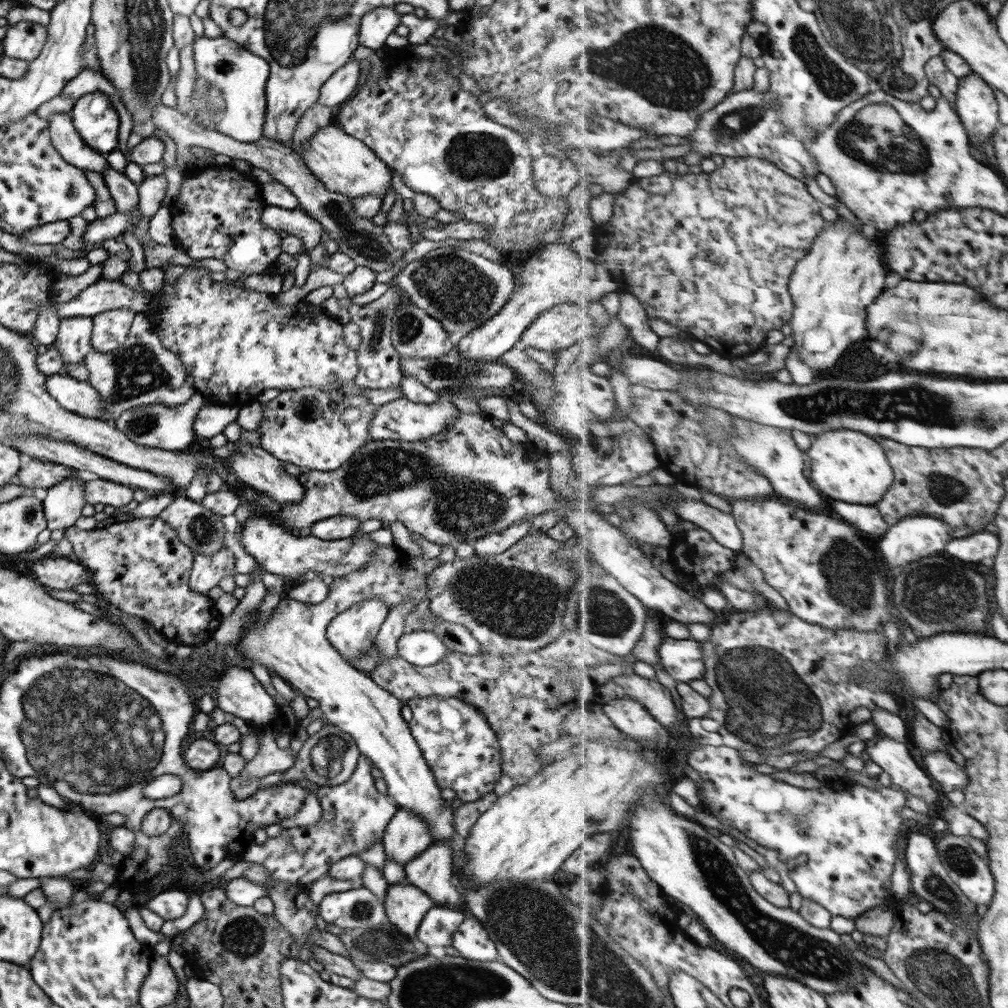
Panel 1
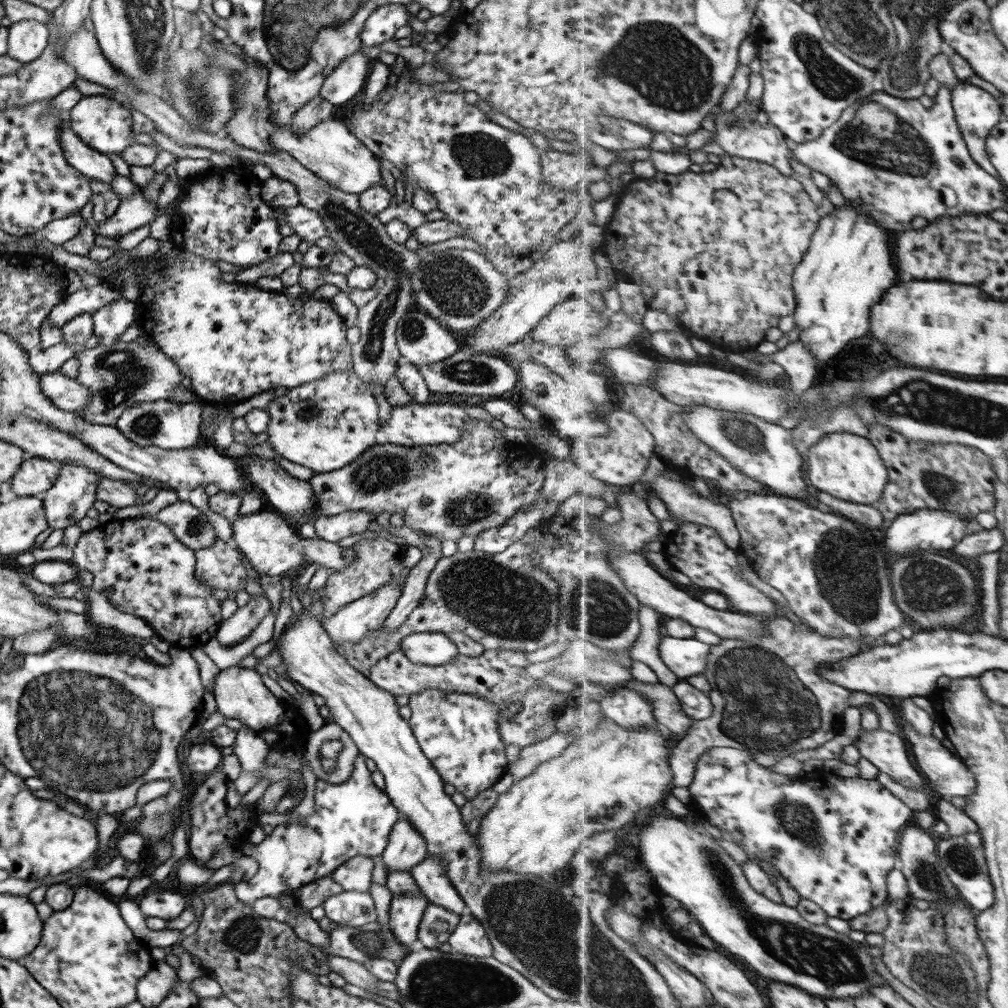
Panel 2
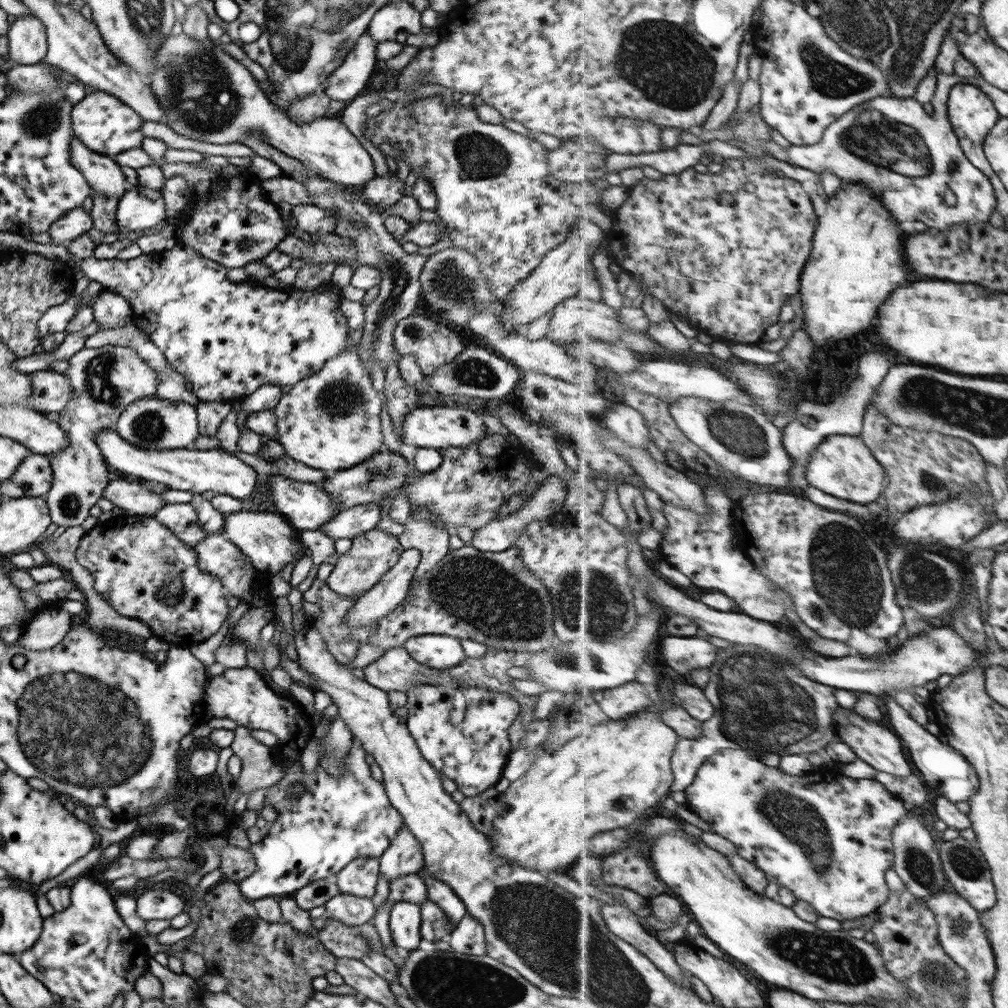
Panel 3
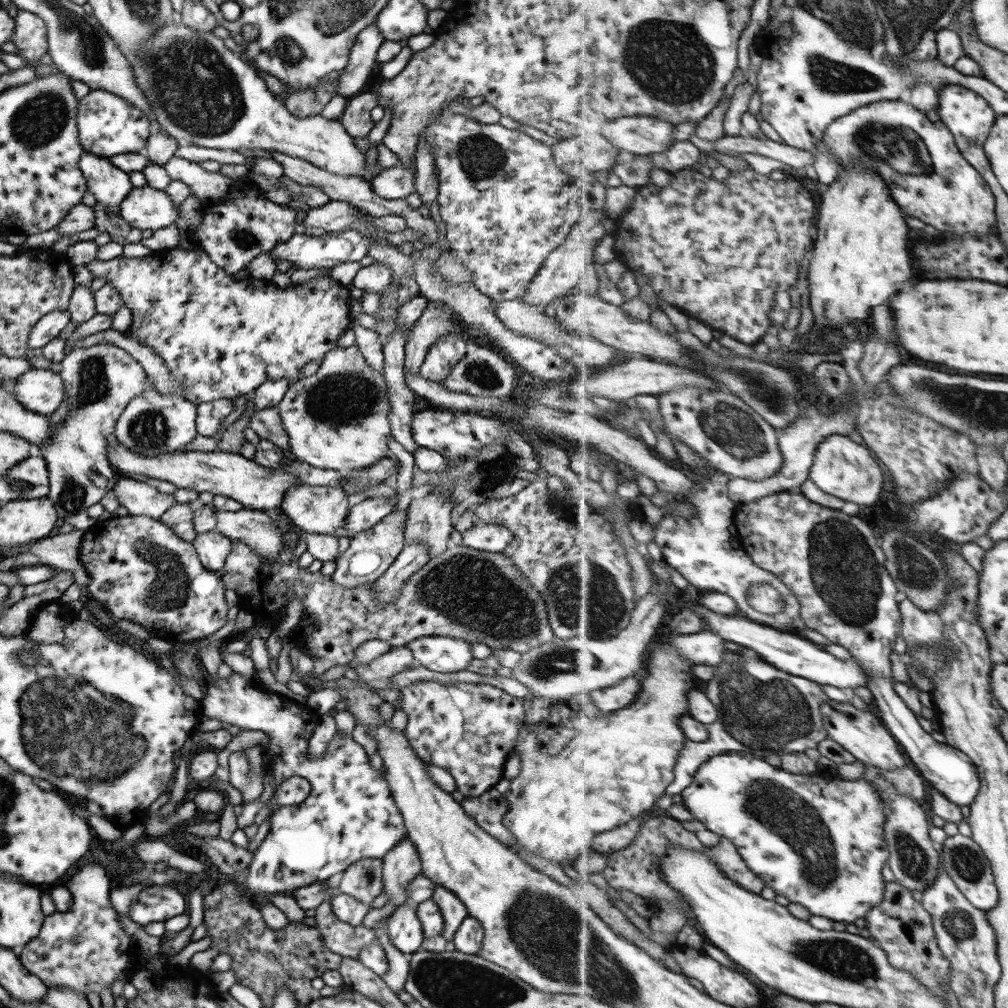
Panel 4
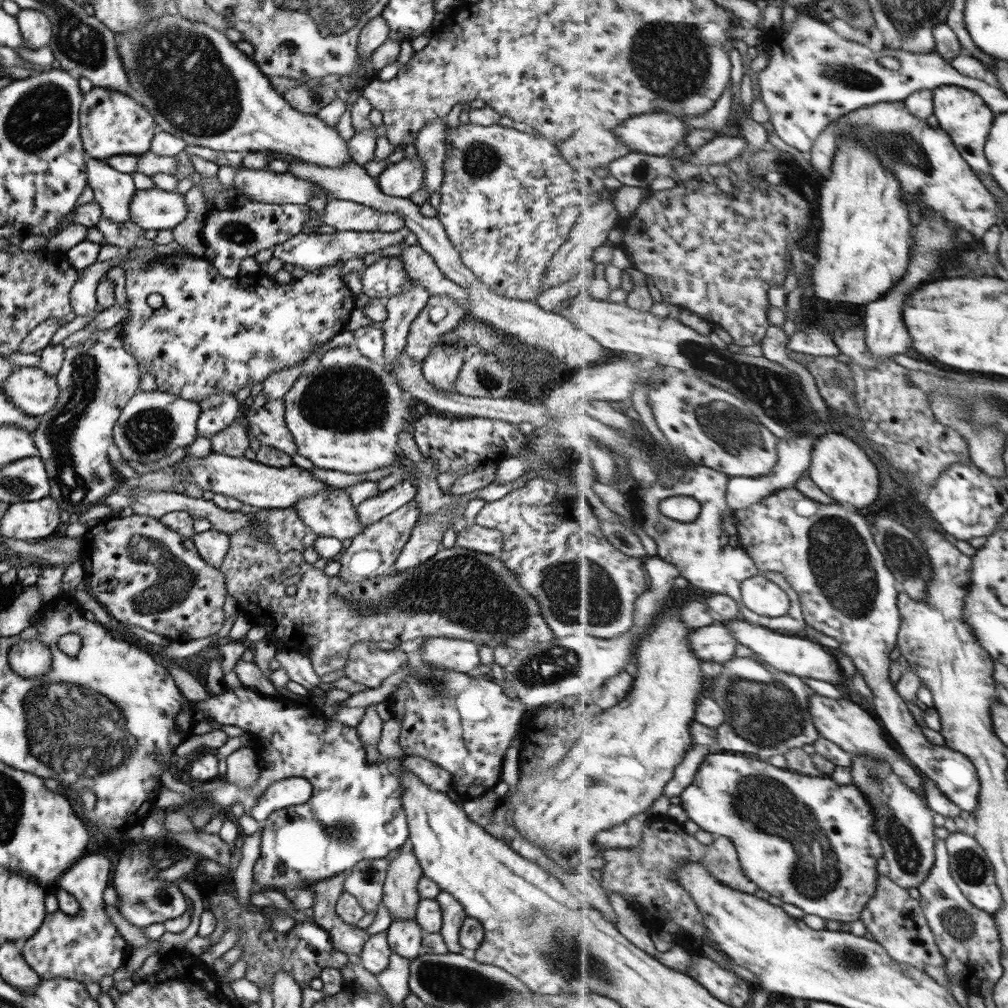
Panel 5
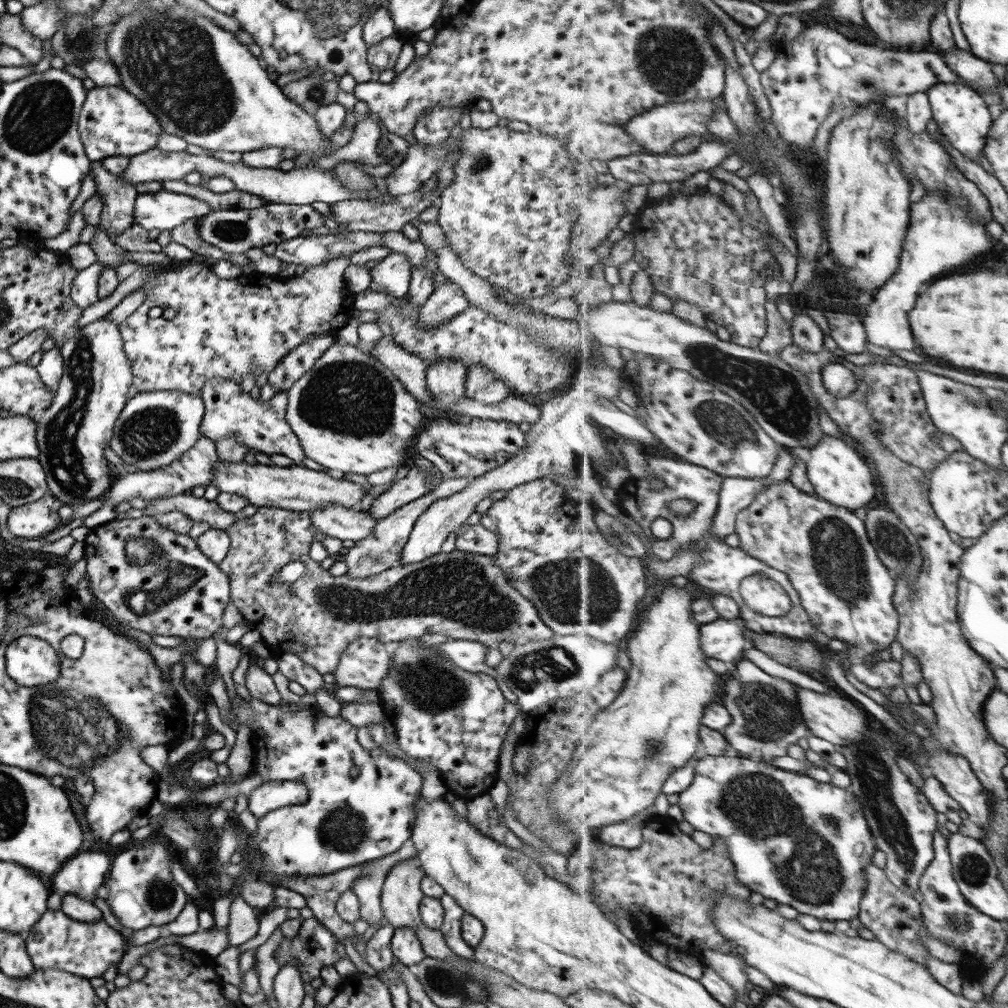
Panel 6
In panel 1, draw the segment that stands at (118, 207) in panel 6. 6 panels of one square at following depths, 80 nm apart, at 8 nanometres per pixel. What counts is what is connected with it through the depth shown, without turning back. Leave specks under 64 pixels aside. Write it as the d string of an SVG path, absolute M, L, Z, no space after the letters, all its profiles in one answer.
M55 113L48 118L48 133L53 148L67 164L75 166L81 170L98 172L102 176L102 170L107 166L105 155L101 155L96 150L89 148L73 128L70 113Z

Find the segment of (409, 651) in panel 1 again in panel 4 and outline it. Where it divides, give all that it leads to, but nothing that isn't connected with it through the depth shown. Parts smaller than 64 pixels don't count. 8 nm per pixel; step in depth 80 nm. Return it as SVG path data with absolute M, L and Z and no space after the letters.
M422 636L405 646L422 667L438 673L465 671L473 660L469 643L458 638Z

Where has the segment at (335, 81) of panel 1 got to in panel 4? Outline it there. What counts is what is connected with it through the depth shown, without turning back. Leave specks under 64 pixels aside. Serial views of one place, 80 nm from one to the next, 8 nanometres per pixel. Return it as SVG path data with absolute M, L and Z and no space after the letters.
M374 22L357 34L350 48L346 67L339 71L333 94L347 99L366 90L367 78L375 64L376 50L384 41Z

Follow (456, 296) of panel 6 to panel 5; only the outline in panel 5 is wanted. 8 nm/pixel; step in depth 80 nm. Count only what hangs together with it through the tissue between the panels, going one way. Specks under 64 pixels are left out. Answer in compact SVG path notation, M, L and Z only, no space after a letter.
M446 294L430 296L409 326L404 351L422 361L436 342L451 333L465 316L464 306Z

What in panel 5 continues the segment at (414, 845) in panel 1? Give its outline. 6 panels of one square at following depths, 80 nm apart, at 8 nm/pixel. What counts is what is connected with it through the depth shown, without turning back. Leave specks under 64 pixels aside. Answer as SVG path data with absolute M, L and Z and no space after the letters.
M399 849L401 851L388 858L381 901L389 911L391 921L414 920L416 904L420 901L416 884L422 877L422 870L412 851Z

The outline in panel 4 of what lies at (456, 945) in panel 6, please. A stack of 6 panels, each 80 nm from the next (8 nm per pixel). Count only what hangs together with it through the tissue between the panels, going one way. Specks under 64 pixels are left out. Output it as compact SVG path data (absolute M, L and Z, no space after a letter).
M439 885L432 888L430 899L439 907L444 924L441 936L450 945L455 929L468 916L465 905L451 891Z

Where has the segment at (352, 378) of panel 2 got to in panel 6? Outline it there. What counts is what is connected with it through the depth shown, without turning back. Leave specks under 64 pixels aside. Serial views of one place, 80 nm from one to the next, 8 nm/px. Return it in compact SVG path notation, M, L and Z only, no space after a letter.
M334 342L323 354L315 360L313 366L301 378L298 378L286 390L286 414L285 419L293 434L298 438L304 456L315 461L328 471L338 470L345 474L364 474L368 475L384 468L400 467L407 463L409 455L407 450L413 446L415 435L421 430L421 415L419 413L418 401L403 388L403 385L393 376L393 373L385 368L375 357L366 354L357 346L348 345L345 342Z

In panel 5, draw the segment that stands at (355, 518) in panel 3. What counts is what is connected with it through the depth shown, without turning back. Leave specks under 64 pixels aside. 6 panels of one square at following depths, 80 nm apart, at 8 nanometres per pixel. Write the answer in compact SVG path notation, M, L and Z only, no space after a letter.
M406 479L382 493L365 499L354 508L358 522L365 527L377 522L380 518L393 512L397 507L413 500L416 495L416 488L417 485L409 483Z

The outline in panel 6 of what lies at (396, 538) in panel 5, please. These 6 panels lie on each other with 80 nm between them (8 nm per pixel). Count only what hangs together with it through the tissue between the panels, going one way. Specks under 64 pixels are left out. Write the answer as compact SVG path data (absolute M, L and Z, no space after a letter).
M473 477L443 478L429 493L412 500L407 504L401 505L391 514L377 519L372 534L369 533L369 536L355 541L353 546L340 554L339 559L342 560L347 567L346 574L353 578L365 578L367 576L379 574L380 572L383 572L383 570L395 566L398 562L398 558L400 558L400 552L402 552L402 548L406 544L408 534L411 532L413 524L415 524L418 516L435 500L447 498L447 496L453 496L453 494L461 492L461 490L463 490L463 488L465 488L473 479Z

